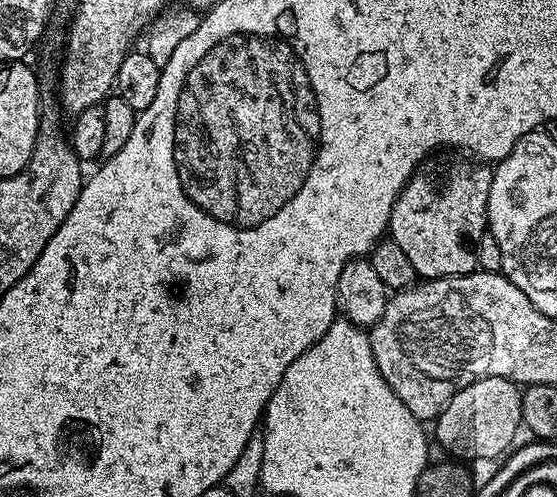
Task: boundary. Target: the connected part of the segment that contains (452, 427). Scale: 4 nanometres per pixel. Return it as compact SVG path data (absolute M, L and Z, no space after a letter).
M488 377L487 379L478 379L472 385L460 389L444 405L444 409L438 414L437 419L433 420L434 435L438 438L438 443L446 451L451 451L453 458L458 461L470 461L466 459L494 459L505 456L511 450L514 438L522 427L522 391L519 384L513 383L510 379L501 377Z

